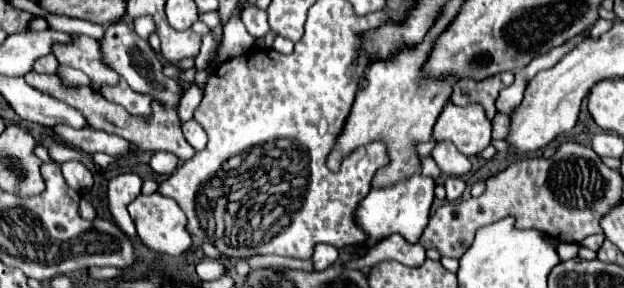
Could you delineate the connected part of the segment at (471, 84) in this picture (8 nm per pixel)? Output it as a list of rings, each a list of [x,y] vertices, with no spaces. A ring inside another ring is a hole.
[[[500,72],[496,76],[484,78],[484,80],[472,80],[472,78],[462,78],[456,82],[456,88],[452,92],[452,102],[458,106],[468,106],[468,104],[482,104],[484,110],[488,112],[488,118],[492,120],[496,114],[496,98],[502,88],[510,86],[514,82],[512,72]]]

